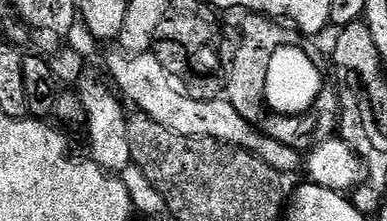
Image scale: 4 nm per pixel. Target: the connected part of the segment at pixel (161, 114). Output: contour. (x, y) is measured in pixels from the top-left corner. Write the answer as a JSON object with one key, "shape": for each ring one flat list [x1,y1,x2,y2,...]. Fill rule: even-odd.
{"shape":[[114,50,109,56,109,72,113,75,112,83,116,91,130,105,137,104,133,105,136,111,144,112,150,119,159,123,160,126,165,126,167,130,174,131,175,134,210,136,211,139,245,148,282,174,295,171,300,164,302,167,303,156,300,151,265,136,251,122,243,118,226,98,196,100,187,95,181,81,170,74,155,55,126,54,120,50]]}

